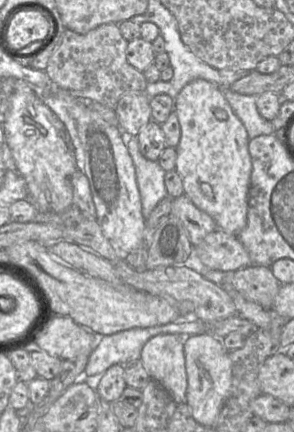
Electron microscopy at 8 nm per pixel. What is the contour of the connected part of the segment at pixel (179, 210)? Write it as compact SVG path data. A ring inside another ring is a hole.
M185 194L173 198L169 216L174 216L182 222L193 247L197 246L206 235L217 229L213 218L196 207Z

